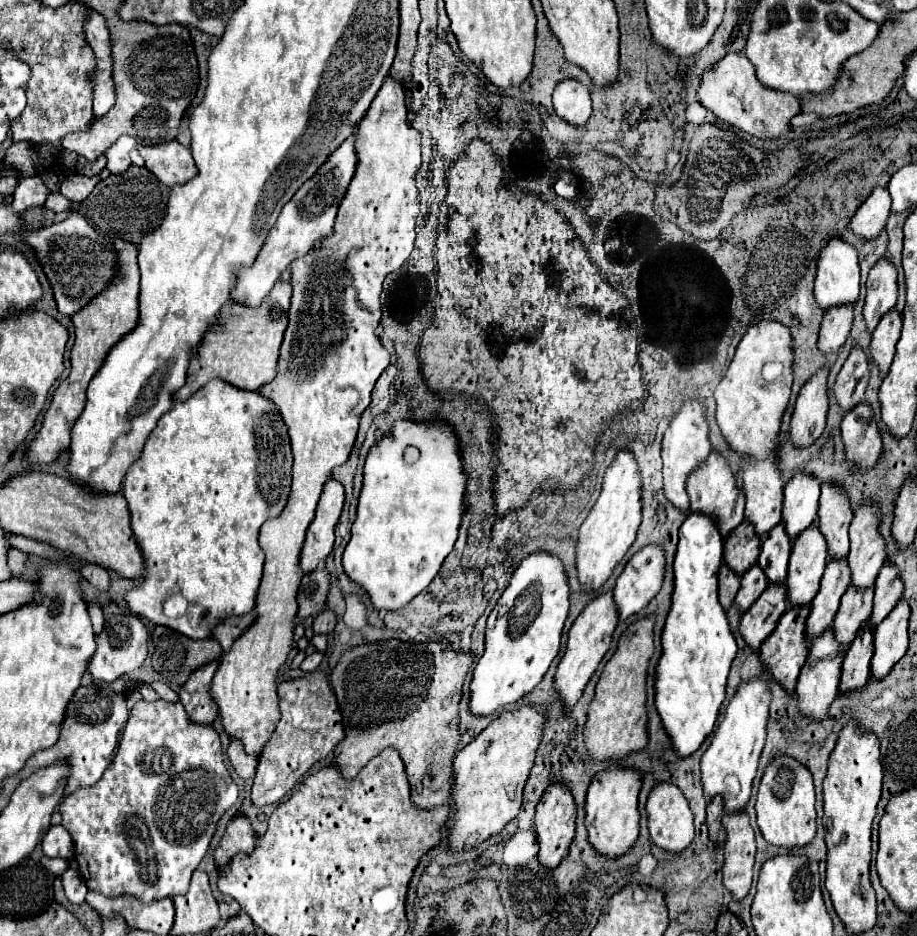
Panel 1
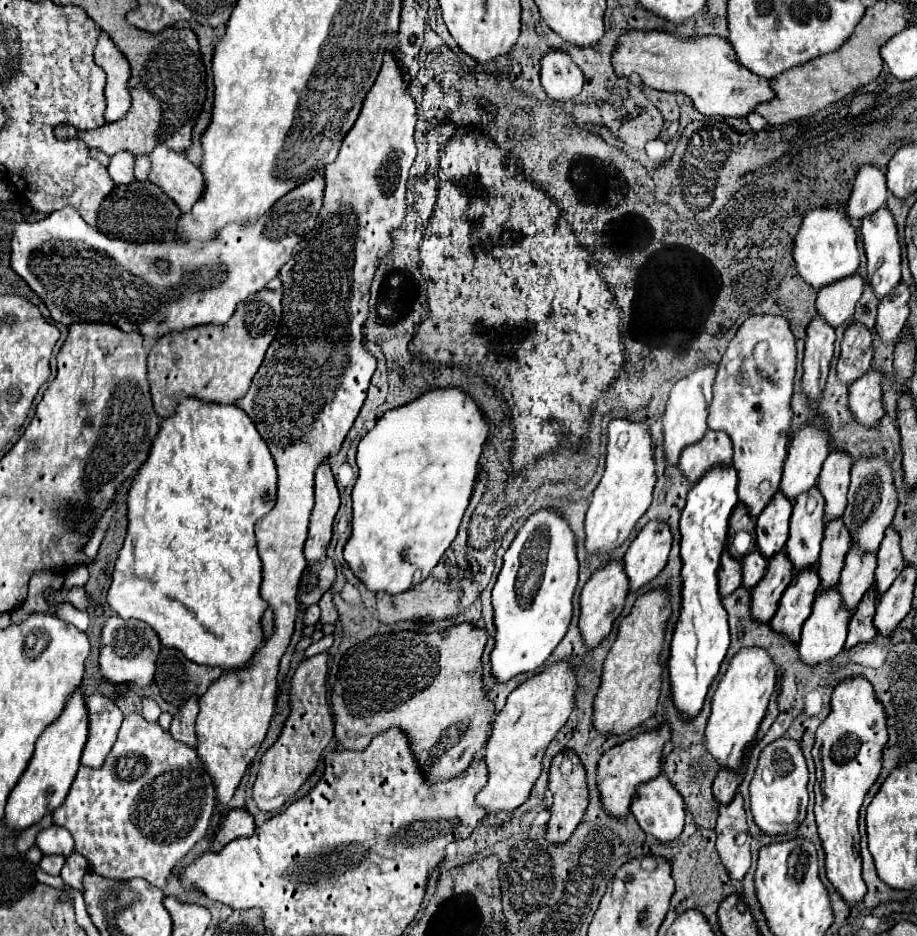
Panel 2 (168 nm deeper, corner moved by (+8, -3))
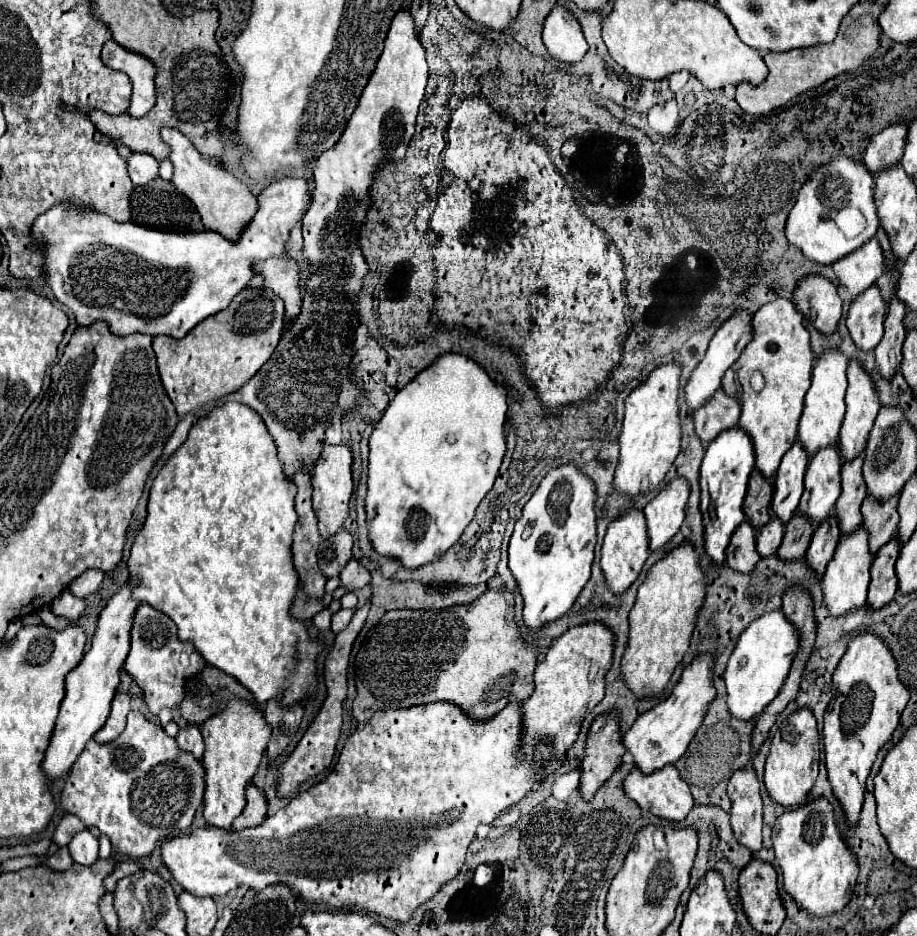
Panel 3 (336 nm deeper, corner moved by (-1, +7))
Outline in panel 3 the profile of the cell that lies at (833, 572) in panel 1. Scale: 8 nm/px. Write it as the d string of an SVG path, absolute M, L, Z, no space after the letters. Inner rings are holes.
M860 452L854 460L842 464L842 494L836 502L836 516L840 520L842 534L856 530L862 522L860 506L862 506L862 500L866 498L862 462L864 462L864 452Z

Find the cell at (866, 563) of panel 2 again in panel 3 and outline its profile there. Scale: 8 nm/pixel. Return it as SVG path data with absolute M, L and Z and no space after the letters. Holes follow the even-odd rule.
M898 494L888 500L876 500L874 496L866 496L862 502L864 524L870 530L870 552L876 554L880 546L884 546L890 536L896 534L898 528Z

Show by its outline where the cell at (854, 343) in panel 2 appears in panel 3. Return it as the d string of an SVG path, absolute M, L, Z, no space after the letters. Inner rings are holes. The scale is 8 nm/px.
M878 286L866 288L862 294L858 294L858 298L852 300L846 326L856 346L862 350L874 350L878 346L884 334L884 316L886 304Z

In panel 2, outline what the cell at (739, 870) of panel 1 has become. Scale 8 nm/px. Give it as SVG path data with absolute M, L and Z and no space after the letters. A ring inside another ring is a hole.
M739 794L731 800L731 804L719 806L715 832L717 832L717 852L721 856L721 862L729 878L733 882L741 882L751 864L751 854L749 854L751 836L747 834L743 798ZM743 834L747 838L739 840Z

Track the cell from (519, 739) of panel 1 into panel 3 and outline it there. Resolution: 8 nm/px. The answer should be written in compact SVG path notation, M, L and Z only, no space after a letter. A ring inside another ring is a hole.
M584 622L568 628L558 636L548 652L536 666L534 672L534 694L522 702L522 754L528 758L534 746L542 740L552 740L552 758L564 756L566 750L576 742L584 716L588 716L594 706L606 694L606 674L614 658L614 632L600 622Z

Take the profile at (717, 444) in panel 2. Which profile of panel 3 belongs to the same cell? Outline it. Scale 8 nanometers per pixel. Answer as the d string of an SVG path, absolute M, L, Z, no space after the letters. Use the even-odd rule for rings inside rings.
M718 388L718 394L714 394L714 398L710 398L710 402L706 402L706 406L702 406L694 412L696 434L700 436L700 440L704 444L708 444L722 430L736 426L739 418L738 398L726 394L722 388Z

